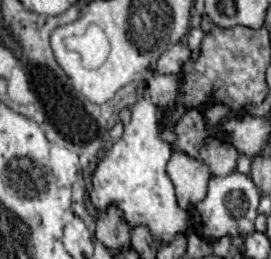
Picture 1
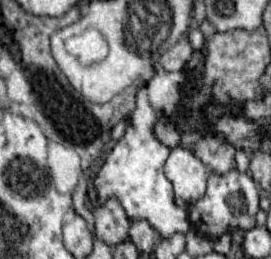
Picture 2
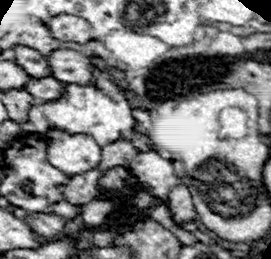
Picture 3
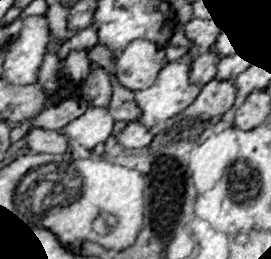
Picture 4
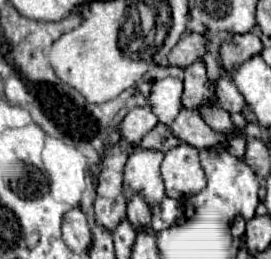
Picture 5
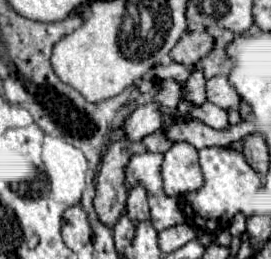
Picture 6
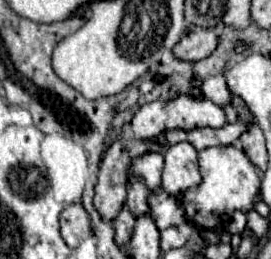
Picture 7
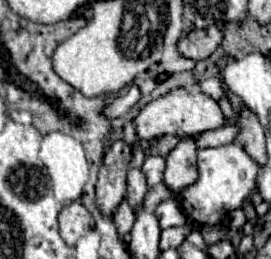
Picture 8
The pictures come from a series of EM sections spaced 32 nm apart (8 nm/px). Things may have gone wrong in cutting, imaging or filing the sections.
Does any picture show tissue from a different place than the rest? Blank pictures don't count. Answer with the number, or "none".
none

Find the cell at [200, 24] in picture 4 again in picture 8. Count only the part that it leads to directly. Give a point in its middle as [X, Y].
[171, 238]

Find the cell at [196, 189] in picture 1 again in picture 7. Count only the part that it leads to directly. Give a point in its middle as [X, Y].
[181, 172]

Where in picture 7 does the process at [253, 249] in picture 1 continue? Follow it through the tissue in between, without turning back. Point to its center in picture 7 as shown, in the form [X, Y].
[259, 225]

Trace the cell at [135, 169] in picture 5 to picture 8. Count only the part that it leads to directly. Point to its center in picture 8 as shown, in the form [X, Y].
[154, 167]

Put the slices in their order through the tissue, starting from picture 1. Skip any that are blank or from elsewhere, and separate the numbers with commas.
1, 2, 3, 4, 5, 6, 7, 8

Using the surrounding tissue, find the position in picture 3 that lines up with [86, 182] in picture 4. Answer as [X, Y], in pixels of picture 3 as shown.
[203, 154]

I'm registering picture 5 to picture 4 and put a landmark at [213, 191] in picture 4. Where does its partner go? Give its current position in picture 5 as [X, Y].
[39, 151]

